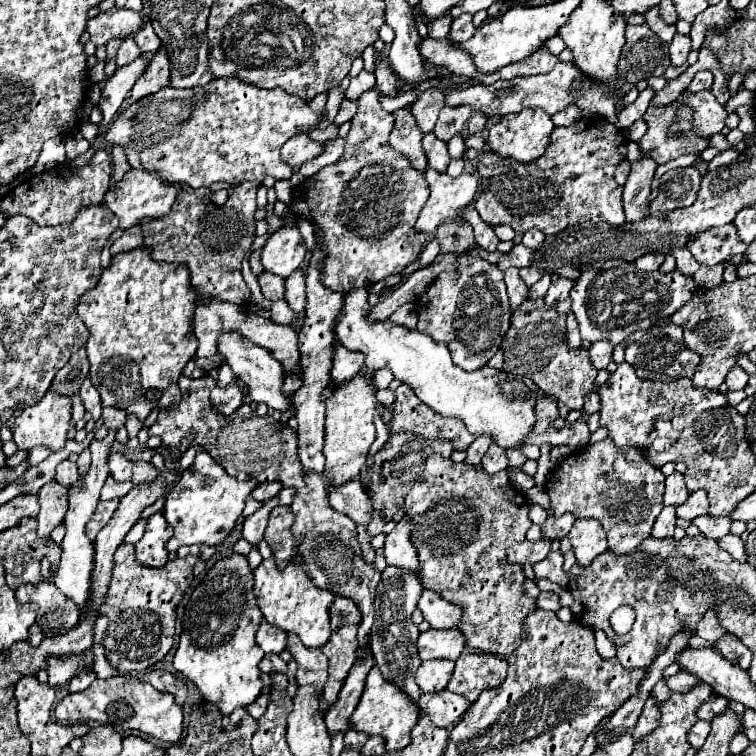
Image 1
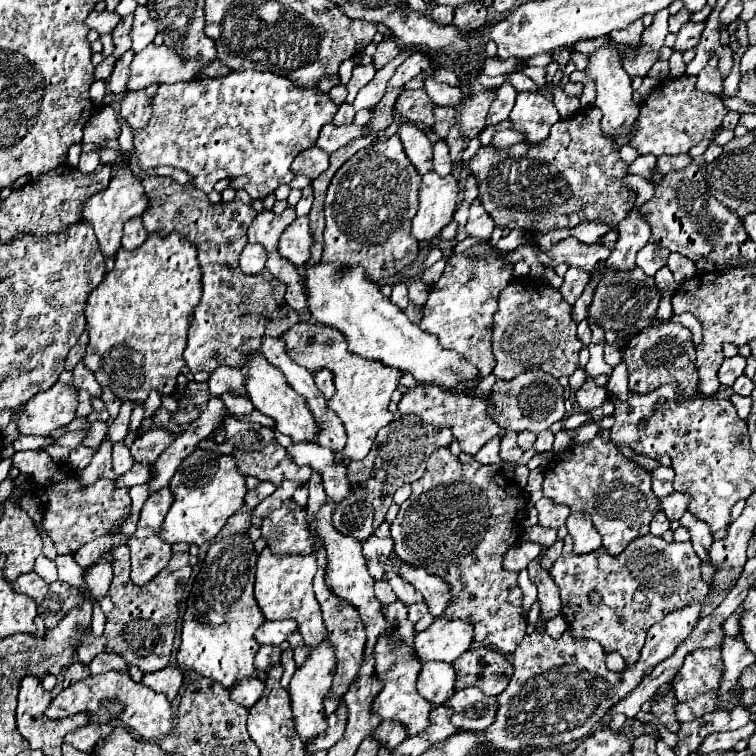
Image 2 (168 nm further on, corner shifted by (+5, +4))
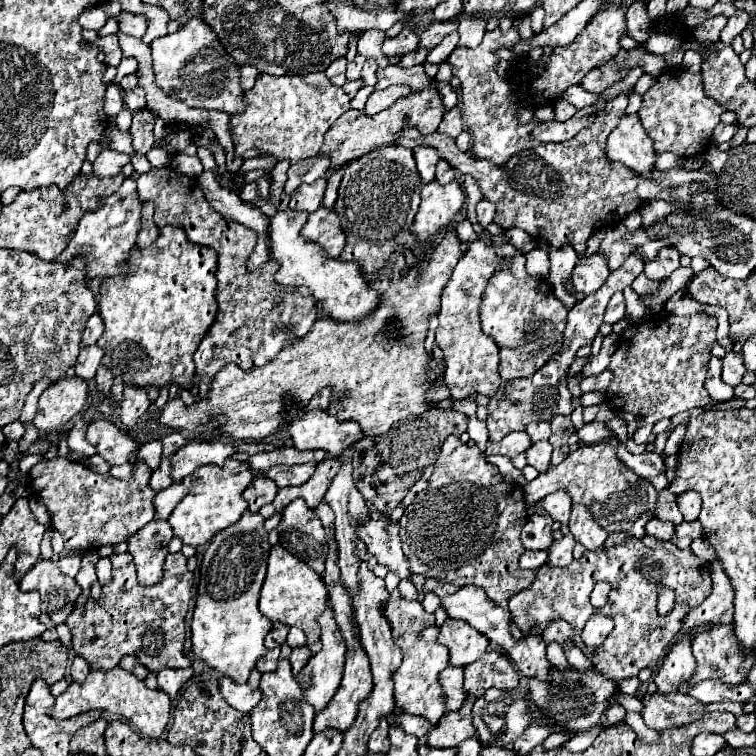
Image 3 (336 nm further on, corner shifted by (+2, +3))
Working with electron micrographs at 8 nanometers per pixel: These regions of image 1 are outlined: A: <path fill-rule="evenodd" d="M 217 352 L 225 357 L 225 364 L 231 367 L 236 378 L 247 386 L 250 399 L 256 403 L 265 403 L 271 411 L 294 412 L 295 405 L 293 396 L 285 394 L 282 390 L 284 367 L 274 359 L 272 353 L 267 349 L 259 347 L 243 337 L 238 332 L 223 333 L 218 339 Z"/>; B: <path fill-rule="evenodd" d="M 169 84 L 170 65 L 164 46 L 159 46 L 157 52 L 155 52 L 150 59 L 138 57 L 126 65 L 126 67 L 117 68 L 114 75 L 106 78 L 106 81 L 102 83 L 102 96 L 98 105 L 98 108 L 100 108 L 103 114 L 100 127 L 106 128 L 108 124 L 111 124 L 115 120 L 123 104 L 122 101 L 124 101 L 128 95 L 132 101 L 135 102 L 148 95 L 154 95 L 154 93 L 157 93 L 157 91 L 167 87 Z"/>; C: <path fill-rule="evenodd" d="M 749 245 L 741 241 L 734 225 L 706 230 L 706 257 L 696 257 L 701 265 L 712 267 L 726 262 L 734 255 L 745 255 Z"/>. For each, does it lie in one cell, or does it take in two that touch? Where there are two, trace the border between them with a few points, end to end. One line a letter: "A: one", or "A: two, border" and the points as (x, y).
A: one
B: two, border (149, 59), (145, 70), (135, 80), (128, 92), (129, 94)
C: one

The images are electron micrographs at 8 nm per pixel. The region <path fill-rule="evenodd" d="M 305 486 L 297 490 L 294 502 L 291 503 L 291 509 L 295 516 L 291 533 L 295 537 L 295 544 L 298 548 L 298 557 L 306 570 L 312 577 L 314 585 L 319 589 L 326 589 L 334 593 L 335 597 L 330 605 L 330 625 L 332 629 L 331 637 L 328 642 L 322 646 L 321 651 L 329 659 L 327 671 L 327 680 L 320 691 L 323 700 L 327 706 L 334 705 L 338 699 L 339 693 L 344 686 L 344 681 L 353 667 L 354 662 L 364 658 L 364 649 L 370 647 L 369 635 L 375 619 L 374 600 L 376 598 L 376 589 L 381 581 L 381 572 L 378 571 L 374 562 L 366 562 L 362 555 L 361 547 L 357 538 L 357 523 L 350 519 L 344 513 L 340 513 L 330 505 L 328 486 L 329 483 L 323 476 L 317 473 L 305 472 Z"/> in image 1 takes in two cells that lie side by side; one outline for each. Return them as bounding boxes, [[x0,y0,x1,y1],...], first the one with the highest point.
[[291,472,381,660],[320,596,362,706]]

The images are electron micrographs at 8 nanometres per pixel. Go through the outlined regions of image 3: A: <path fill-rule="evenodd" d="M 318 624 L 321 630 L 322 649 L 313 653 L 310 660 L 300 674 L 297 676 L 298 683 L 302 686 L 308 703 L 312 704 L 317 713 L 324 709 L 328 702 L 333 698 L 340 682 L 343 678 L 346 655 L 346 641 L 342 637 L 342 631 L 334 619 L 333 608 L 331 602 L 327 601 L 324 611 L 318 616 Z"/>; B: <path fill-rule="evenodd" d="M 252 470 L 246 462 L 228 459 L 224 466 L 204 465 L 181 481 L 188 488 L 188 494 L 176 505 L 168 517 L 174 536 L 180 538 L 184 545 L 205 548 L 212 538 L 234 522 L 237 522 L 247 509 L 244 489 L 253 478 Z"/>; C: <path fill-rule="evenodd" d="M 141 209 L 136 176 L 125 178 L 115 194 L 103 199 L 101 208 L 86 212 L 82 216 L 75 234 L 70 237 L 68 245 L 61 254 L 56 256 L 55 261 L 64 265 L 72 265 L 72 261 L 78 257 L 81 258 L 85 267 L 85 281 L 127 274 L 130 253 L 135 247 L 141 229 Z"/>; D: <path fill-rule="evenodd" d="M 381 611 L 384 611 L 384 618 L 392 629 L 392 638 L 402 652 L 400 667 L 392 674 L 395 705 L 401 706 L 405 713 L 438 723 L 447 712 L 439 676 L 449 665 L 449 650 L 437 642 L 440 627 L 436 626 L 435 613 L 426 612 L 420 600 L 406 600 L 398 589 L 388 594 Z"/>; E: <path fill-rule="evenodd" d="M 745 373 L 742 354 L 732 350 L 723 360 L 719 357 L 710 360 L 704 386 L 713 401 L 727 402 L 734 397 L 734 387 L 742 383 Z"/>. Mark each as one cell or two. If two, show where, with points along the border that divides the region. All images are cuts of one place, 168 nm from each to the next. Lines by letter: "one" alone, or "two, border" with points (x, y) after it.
A: one
B: one
C: one
D: one
E: two, border (722, 360), (720, 377), (733, 387)

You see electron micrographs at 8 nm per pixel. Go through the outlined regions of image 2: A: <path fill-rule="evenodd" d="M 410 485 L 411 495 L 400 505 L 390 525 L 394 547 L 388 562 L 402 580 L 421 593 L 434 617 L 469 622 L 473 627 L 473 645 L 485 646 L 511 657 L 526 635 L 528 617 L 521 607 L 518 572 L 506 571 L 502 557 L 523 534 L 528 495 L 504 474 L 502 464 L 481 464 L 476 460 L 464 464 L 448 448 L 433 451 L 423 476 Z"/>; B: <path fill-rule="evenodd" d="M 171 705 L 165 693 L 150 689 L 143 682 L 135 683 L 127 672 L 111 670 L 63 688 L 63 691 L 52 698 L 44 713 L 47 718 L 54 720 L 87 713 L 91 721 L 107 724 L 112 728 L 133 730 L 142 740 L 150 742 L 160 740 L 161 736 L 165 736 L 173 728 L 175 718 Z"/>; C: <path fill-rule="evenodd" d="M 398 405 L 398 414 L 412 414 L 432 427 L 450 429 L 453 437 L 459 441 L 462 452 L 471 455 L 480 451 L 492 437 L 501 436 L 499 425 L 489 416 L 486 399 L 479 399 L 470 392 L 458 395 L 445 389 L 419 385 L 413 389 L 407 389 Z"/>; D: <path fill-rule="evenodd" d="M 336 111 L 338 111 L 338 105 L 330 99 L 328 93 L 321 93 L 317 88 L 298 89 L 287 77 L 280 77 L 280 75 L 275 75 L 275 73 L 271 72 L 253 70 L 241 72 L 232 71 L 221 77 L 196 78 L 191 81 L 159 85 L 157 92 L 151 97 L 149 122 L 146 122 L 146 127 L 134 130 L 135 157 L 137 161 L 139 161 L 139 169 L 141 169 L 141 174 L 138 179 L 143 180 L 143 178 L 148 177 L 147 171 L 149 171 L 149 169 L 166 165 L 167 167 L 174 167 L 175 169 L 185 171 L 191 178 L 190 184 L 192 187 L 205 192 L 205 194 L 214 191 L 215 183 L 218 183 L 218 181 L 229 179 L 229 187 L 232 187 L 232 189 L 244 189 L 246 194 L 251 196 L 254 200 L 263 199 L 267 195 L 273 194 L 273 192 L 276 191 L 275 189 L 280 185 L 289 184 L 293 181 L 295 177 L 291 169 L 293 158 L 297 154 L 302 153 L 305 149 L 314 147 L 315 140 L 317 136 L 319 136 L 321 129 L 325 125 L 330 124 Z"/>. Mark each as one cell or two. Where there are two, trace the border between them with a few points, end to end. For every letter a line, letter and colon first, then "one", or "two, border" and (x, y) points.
A: two, border (393, 553), (412, 564), (423, 566), (445, 582), (449, 599), (440, 616)
B: one
C: one
D: one

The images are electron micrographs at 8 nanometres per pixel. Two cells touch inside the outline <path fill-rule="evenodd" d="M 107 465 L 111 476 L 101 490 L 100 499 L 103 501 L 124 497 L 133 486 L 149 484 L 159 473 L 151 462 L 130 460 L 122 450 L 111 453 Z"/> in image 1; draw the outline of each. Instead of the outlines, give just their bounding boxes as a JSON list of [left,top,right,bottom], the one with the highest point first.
[[107,450,159,486],[100,476,133,501]]

